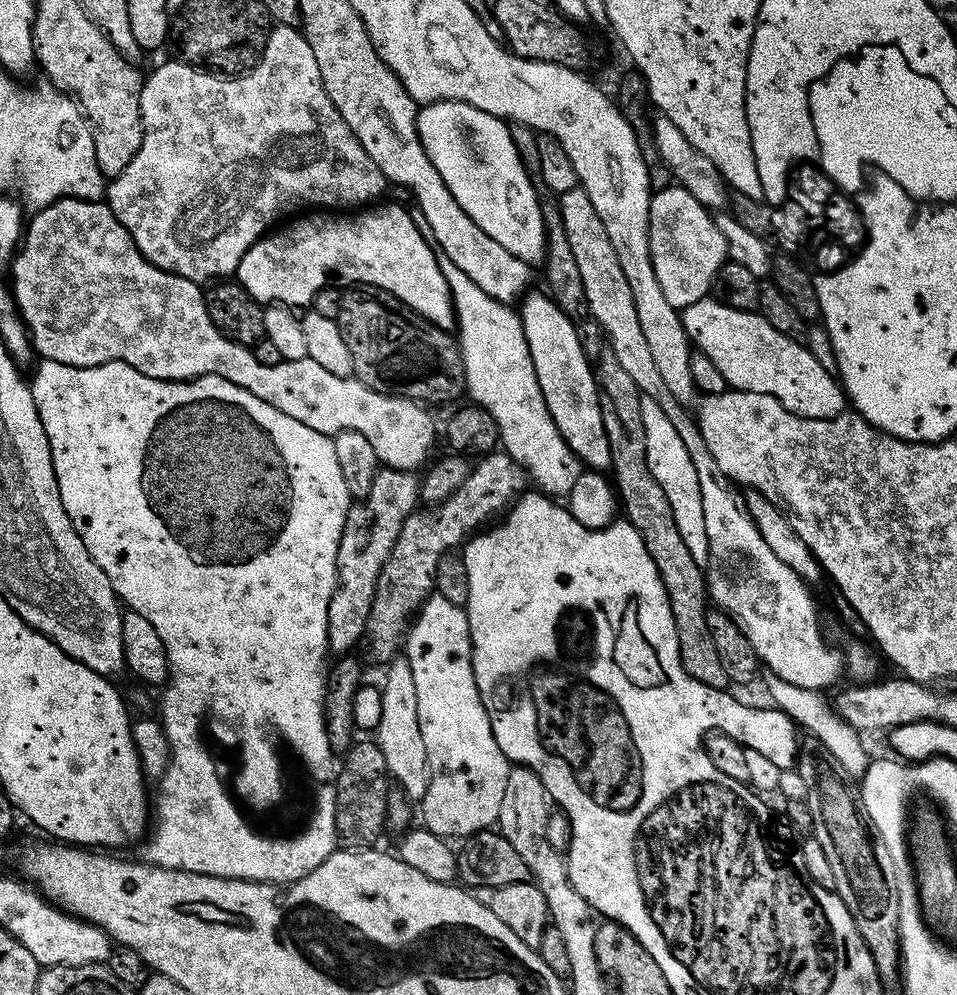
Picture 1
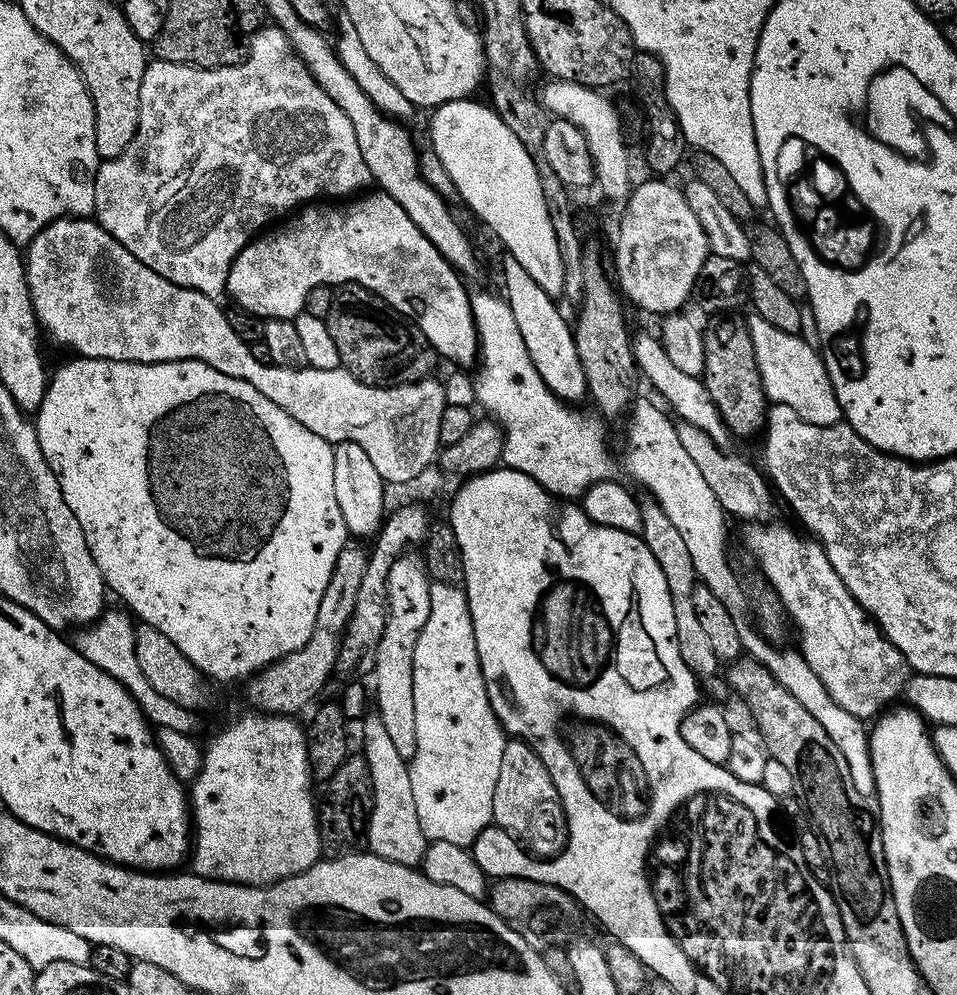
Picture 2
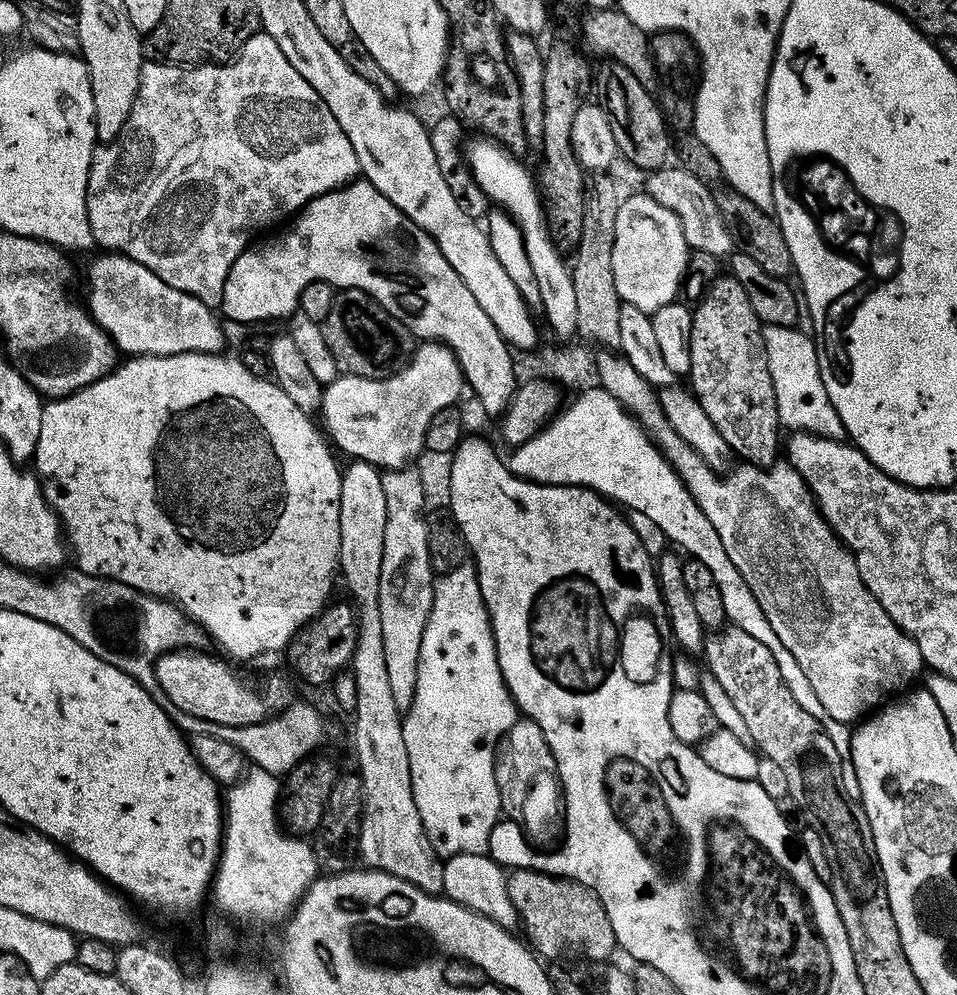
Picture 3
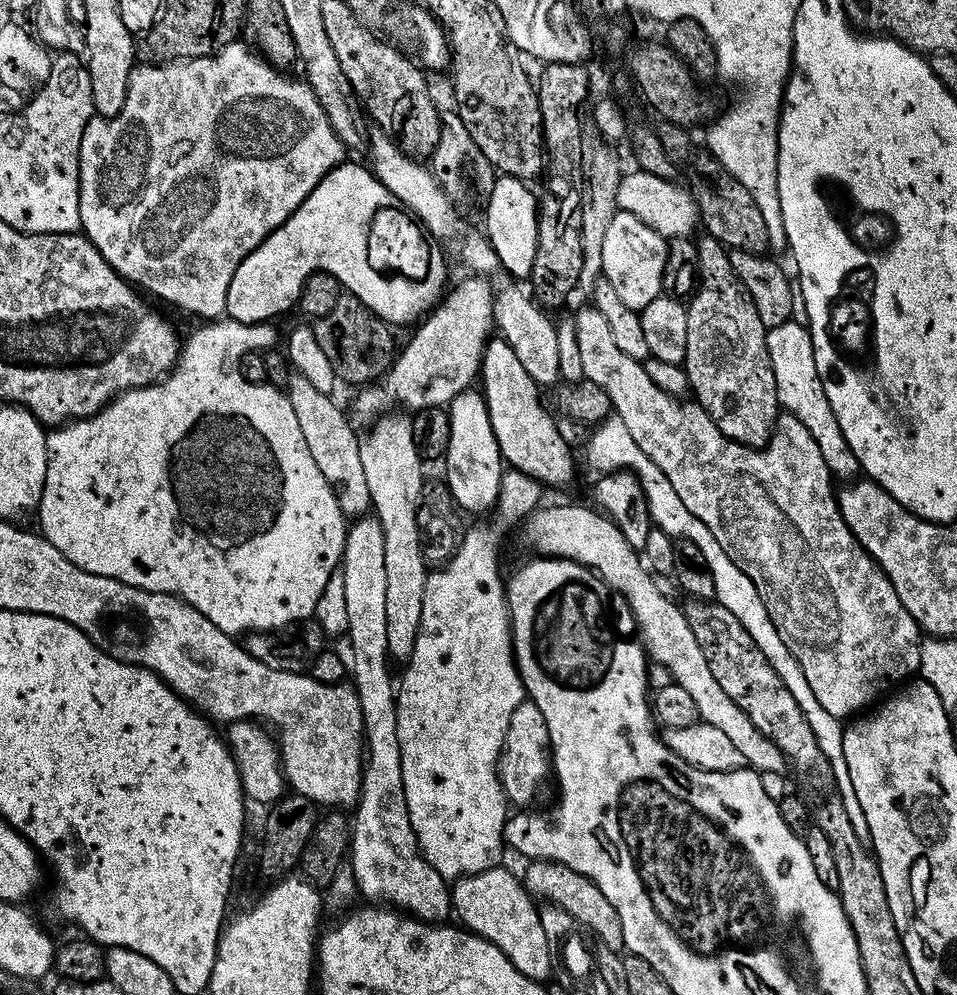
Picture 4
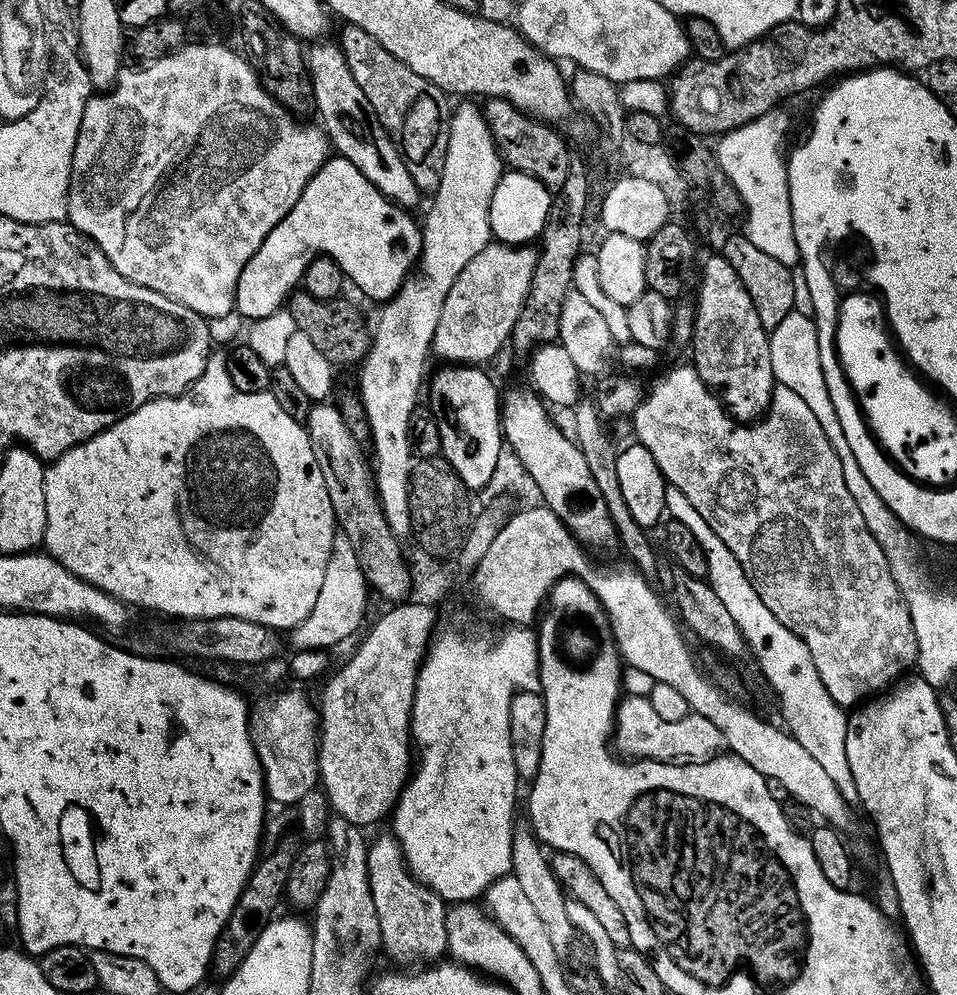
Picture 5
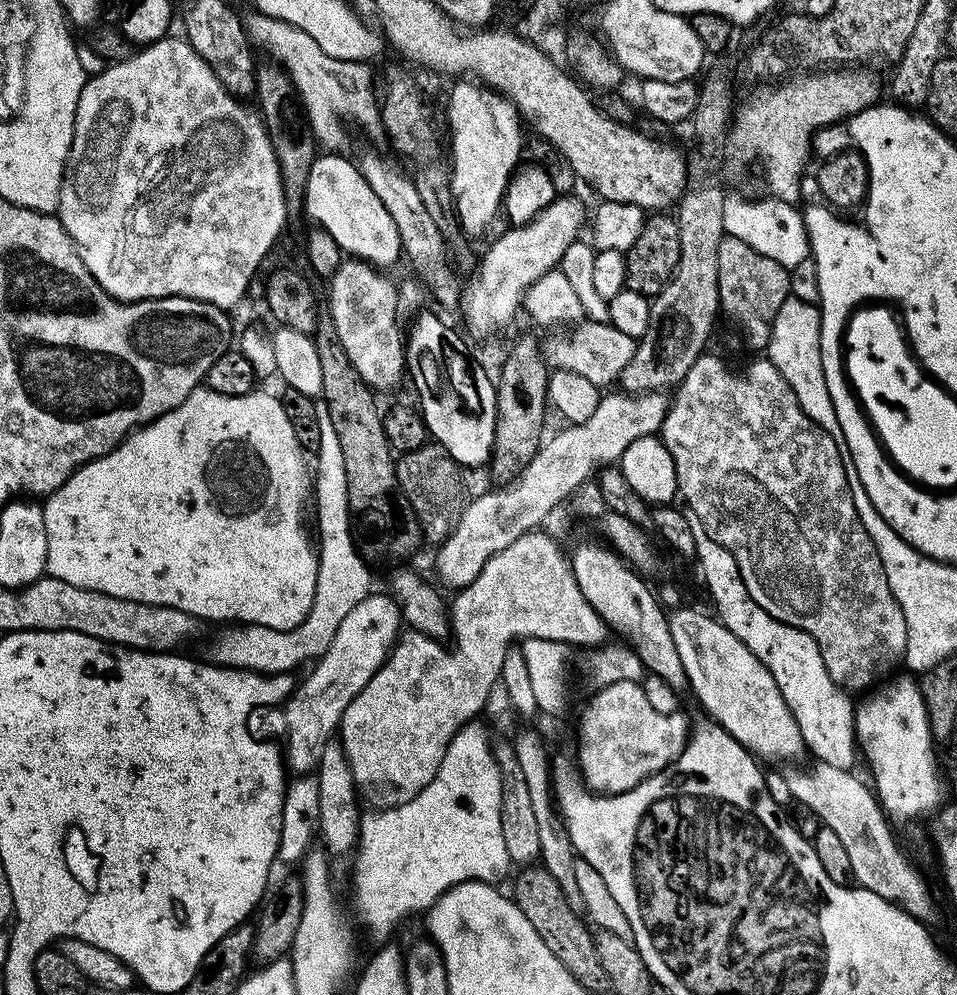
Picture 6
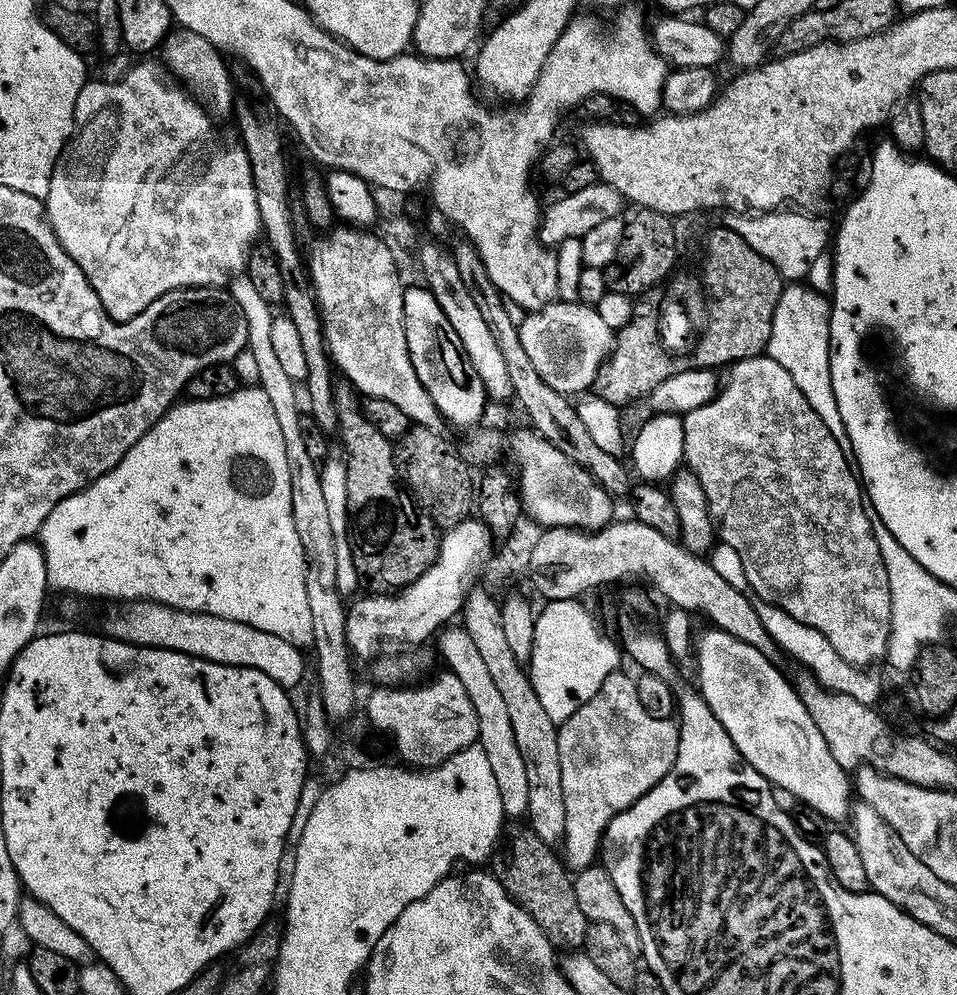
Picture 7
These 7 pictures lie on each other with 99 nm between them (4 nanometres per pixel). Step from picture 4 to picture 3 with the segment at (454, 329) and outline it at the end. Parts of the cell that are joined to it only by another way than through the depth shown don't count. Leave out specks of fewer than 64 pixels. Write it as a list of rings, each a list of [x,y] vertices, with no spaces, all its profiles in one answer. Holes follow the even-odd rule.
[[[424,342],[413,351],[412,359],[403,368],[381,380],[371,380],[361,376],[337,375],[323,389],[320,397],[319,415],[324,415],[324,424],[328,427],[327,435],[335,447],[348,455],[348,458],[364,460],[381,470],[402,468],[413,463],[419,452],[425,451],[424,439],[426,426],[430,426],[430,418],[438,414],[438,410],[453,407],[460,396],[460,387],[465,387],[464,373],[456,361],[456,355],[450,348],[439,342]]]

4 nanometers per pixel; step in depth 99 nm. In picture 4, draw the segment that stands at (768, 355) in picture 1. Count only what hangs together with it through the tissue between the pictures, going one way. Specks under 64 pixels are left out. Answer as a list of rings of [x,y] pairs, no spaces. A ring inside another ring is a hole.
[[[791,322],[774,326],[767,331],[779,407],[785,412],[794,414],[794,418],[798,418],[798,422],[802,422],[802,426],[810,430],[814,442],[818,442],[818,450],[822,450],[822,458],[826,458],[833,477],[855,477],[861,471],[860,463],[854,458],[842,434],[842,426],[838,426],[838,418],[834,418],[834,410],[830,410],[830,402],[826,402],[826,390],[822,390],[822,382],[818,378],[818,366],[814,366],[812,333],[807,327]]]

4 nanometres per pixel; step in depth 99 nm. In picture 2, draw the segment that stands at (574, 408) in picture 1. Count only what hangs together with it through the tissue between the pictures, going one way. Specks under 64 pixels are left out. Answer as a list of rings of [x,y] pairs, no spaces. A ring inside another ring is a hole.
[[[502,256],[502,278],[504,299],[510,306],[514,322],[521,331],[527,353],[539,376],[557,397],[565,402],[573,402],[587,395],[585,371],[582,370],[577,354],[576,339],[571,323],[558,310],[557,301],[550,297],[513,256]]]

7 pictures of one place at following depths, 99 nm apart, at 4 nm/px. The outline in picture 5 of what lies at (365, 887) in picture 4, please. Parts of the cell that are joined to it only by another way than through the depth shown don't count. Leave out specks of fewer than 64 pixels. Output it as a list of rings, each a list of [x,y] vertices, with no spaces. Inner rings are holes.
[[[388,834],[388,836],[380,836],[375,841],[374,839],[368,846],[368,886],[370,888],[370,894],[374,900],[374,910],[378,910],[378,922],[380,923],[380,943],[383,951],[388,951],[390,955],[396,960],[402,960],[403,965],[406,966],[424,966],[429,962],[440,962],[445,959],[448,952],[448,910],[449,905],[445,900],[437,894],[433,888],[428,888],[425,884],[421,884],[411,871],[406,867],[406,861],[404,858],[404,851],[400,849],[400,842],[396,839],[395,835]]]

